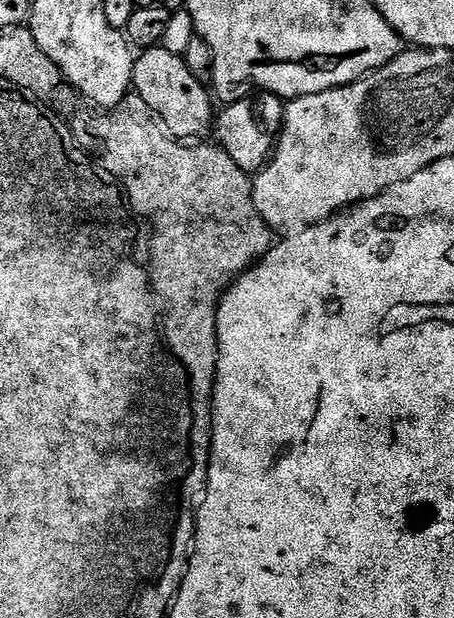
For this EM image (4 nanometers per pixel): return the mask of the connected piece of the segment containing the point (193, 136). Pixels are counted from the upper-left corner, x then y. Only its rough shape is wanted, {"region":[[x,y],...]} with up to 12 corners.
{"region":[[140,51],[132,89],[175,138],[214,129],[214,99],[184,57]]}

